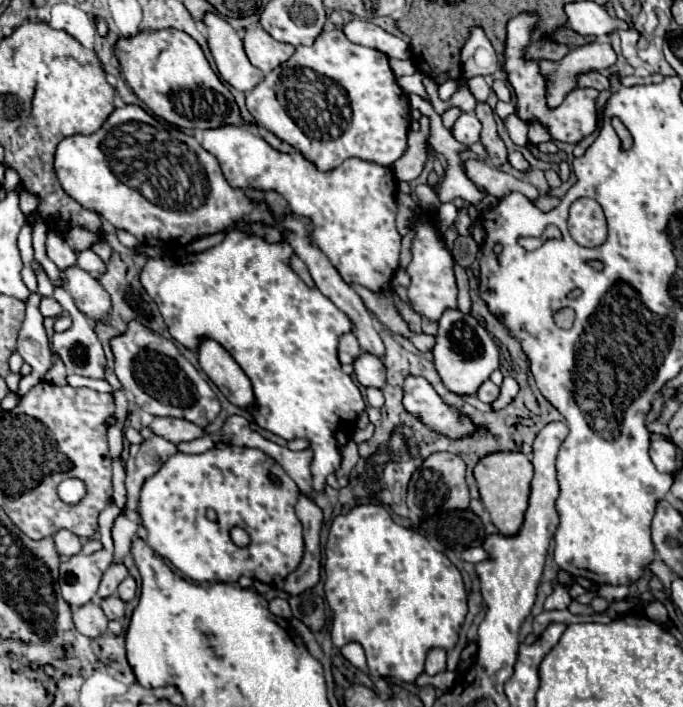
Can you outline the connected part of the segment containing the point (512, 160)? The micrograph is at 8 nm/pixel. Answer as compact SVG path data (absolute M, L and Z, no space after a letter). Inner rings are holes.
M509 152L509 164L513 166L513 168L517 168L519 172L529 172L529 162L523 158L523 154L519 154L519 152Z

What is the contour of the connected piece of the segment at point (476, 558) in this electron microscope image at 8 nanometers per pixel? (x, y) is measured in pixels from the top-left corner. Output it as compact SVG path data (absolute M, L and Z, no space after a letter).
M467 548L467 550L461 552L461 558L463 558L465 562L473 562L473 564L477 564L477 562L485 560L487 554L485 554L483 548Z

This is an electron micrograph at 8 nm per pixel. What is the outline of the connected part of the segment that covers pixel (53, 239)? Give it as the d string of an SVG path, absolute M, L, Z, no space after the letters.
M55 230L47 232L47 256L59 266L59 270L75 264L75 252L67 246L61 234L55 234Z

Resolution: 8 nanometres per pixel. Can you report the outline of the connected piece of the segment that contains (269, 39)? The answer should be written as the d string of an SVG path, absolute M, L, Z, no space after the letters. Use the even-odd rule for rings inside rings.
M263 28L247 30L243 38L245 54L253 66L257 66L263 72L271 72L279 64L291 58L295 48L291 44L277 42L273 36L269 36Z

